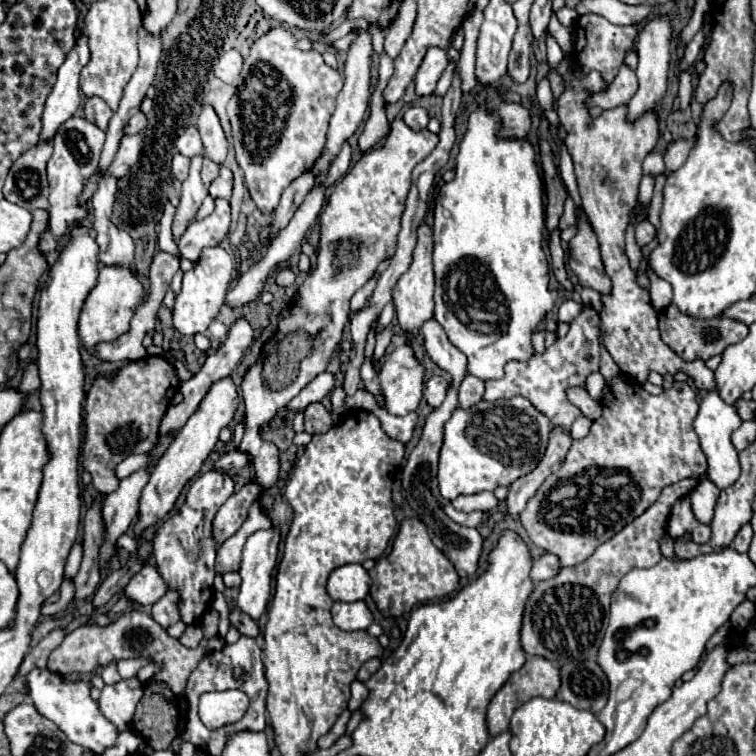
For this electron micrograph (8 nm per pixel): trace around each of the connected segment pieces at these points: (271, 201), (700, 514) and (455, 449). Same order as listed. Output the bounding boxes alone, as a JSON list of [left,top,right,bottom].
[[227,26,343,214],[691,478,719,524],[439,396,551,500]]

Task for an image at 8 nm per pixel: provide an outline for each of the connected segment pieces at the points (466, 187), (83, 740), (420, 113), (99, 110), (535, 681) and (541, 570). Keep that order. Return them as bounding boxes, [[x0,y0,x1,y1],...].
[[433,108,555,380],[27,668,119,754],[403,108,429,132],[85,98,113,130],[487,656,561,736],[531,554,561,582]]

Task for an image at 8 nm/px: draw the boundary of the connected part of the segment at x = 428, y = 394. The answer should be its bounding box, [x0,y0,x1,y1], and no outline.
[423,376,447,408]

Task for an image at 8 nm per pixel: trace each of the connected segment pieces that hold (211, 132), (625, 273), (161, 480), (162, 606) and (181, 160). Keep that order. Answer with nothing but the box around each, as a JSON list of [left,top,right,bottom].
[[199,104,227,164],[557,56,717,390],[135,376,239,536],[151,590,181,628],[171,154,191,180]]

